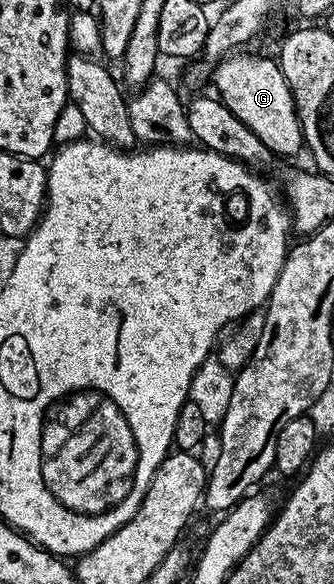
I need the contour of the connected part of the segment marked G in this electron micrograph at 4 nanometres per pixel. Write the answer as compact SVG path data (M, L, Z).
M231 54L213 68L212 87L215 87L213 90L216 92L217 98L221 99L223 105L228 109L232 109L232 113L236 117L240 117L240 121L244 121L244 125L248 125L248 129L252 129L252 133L256 133L258 140L275 156L294 155L298 150L301 152L304 147L302 126L298 120L298 110L284 73L278 68L278 64L273 58L265 59L262 55L240 54Z

